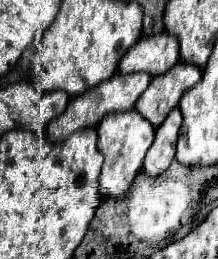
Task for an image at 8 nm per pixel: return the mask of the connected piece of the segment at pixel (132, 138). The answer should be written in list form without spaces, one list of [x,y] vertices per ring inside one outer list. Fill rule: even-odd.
[[[129,110],[129,112],[121,112],[121,114],[107,114],[99,122],[97,134],[99,134],[97,148],[105,156],[105,162],[103,162],[103,168],[99,174],[99,192],[105,198],[123,198],[127,194],[133,178],[137,176],[137,172],[143,166],[143,158],[145,158],[149,146],[153,144],[155,128],[137,110]]]

